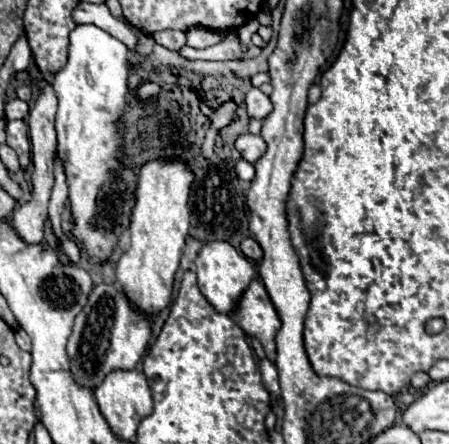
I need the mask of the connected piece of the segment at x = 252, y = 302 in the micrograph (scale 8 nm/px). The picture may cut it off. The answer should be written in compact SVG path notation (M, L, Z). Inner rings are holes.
M254 279L248 287L248 291L240 299L240 307L234 313L236 325L250 337L256 337L266 357L274 363L276 359L276 331L280 329L280 317L268 297L268 291L264 289L264 283L260 279Z

